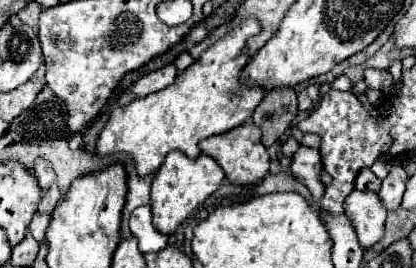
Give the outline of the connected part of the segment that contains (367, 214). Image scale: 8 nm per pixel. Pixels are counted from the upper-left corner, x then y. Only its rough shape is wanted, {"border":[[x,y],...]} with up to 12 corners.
{"border":[[353,189],[345,201],[363,249],[383,237],[387,209],[379,193]]}

